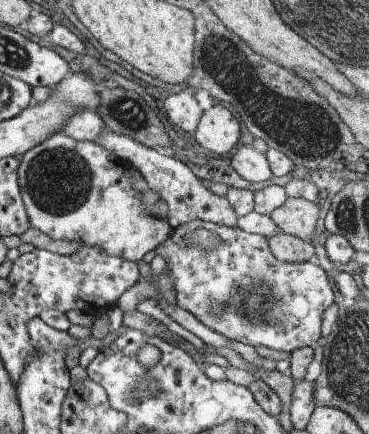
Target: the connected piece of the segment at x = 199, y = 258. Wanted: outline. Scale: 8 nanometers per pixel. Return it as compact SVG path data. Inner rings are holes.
M196 219L174 228L167 244L161 244L156 254L165 255L167 267L175 283L177 305L192 313L202 325L220 333L228 340L243 342L276 351L292 353L301 348L315 347L320 339L322 315L334 303L334 293L322 267L308 262L282 262L266 249L266 237L250 234L238 226L230 227ZM196 229L206 229L218 237L220 244L214 248L189 244L187 238Z

